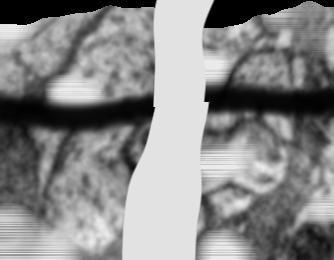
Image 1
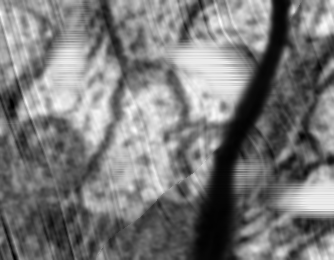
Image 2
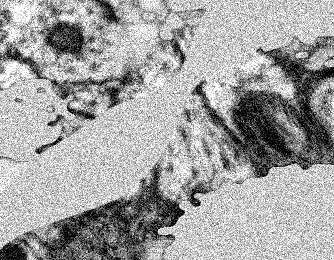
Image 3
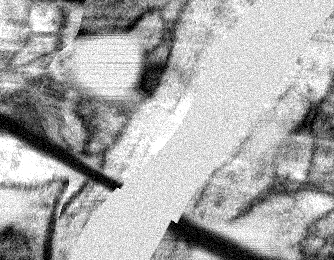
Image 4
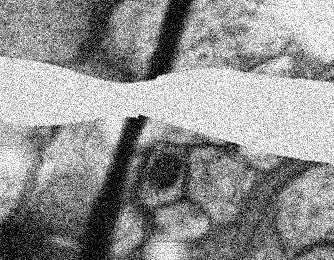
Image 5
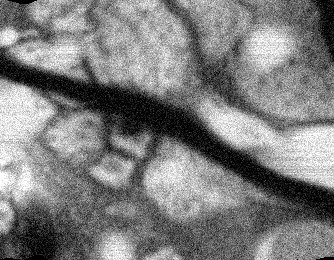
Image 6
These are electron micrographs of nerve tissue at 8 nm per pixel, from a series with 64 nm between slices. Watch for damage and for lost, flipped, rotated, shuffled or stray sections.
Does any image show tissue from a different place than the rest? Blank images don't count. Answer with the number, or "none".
4

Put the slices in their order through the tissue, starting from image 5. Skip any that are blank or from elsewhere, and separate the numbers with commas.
5, 1, 6, 2, 3

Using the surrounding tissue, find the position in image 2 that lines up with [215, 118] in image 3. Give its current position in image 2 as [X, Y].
[102, 145]

